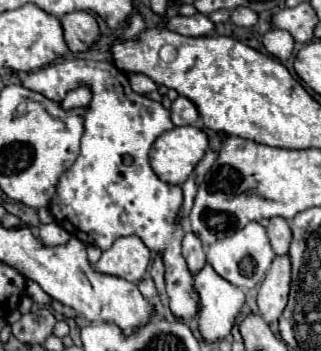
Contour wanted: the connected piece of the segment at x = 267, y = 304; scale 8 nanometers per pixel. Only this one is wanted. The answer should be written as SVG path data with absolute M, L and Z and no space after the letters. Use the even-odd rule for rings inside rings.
M277 256L259 288L257 304L259 314L267 324L273 324L279 320L287 306L289 296L289 284L291 284L291 264L287 256Z

